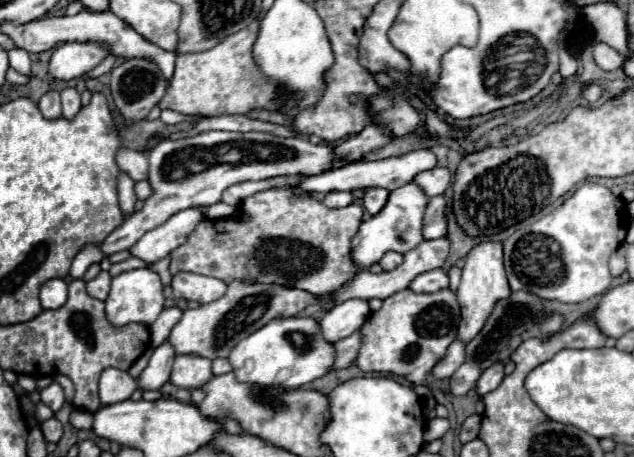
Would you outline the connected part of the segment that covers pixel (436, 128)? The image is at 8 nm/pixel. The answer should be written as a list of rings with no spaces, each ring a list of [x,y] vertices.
[[[428,112],[428,122],[426,122],[426,130],[432,134],[432,136],[442,136],[442,138],[448,138],[452,136],[450,132],[450,126],[436,114],[436,112]]]

